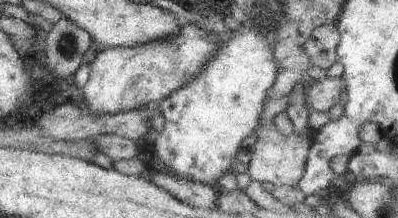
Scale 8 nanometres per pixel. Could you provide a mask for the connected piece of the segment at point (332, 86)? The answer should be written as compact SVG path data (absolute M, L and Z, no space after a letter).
M327 77L315 82L306 94L306 105L310 112L327 112L339 103L339 96L346 88L344 77Z

